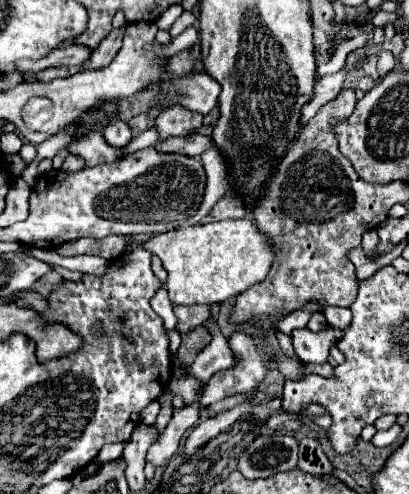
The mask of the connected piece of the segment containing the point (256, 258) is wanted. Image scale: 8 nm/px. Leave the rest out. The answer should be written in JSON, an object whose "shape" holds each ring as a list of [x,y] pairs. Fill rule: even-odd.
{"shape":[[[221,220],[211,224],[181,226],[177,230],[157,234],[143,244],[145,250],[157,254],[167,270],[167,292],[173,304],[217,304],[239,296],[249,286],[265,280],[273,246],[249,220]],[[173,282],[173,284],[171,284]]]}

